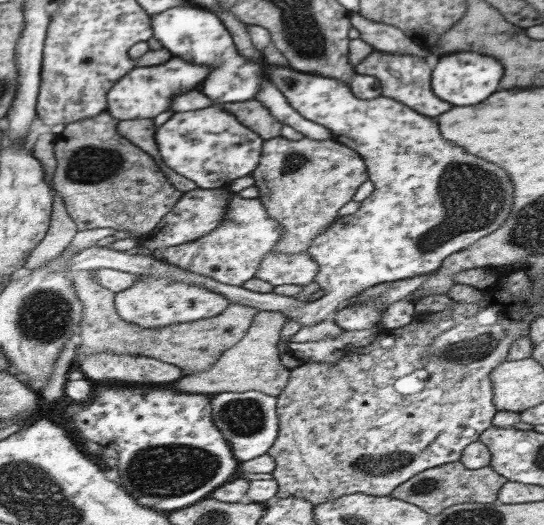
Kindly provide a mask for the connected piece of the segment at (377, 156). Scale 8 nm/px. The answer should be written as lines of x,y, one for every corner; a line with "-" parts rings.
267,63
266,75
302,118
321,124
331,132
333,140
363,157
367,181
374,187
353,218
337,218
307,250
318,265
317,275
312,281
317,282
324,292
318,300
304,302
297,296
283,296
273,291
249,291
216,282
206,275
174,269
154,256
131,255
95,245
73,256
67,262
67,270
112,269
140,276
172,276
220,293
229,303
250,306
257,312
286,311
301,327
312,326
330,320
343,301
365,288
436,272
448,255
471,247
479,239
494,233
507,220
514,192
508,174
496,164
466,154
460,146
444,140
436,122
430,118
382,95
362,100
350,91
347,84
333,78

